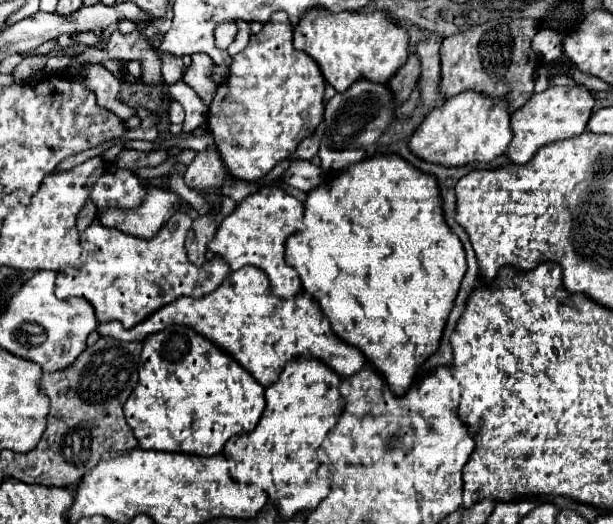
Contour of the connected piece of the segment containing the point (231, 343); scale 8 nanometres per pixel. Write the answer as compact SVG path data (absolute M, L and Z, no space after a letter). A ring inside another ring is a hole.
M250 265L232 271L220 287L200 299L182 297L180 301L172 301L172 305L164 305L164 309L152 313L148 321L142 321L128 331L118 321L112 321L98 325L98 333L120 337L120 341L144 341L144 337L158 333L174 323L192 327L198 335L220 347L224 353L236 359L262 387L276 383L284 365L296 357L320 359L340 377L350 377L366 365L364 355L358 353L356 347L340 341L332 333L324 313L310 297L306 297L306 293L300 293L288 301L280 301L278 297L272 297L266 273L260 273L260 269L252 269Z

